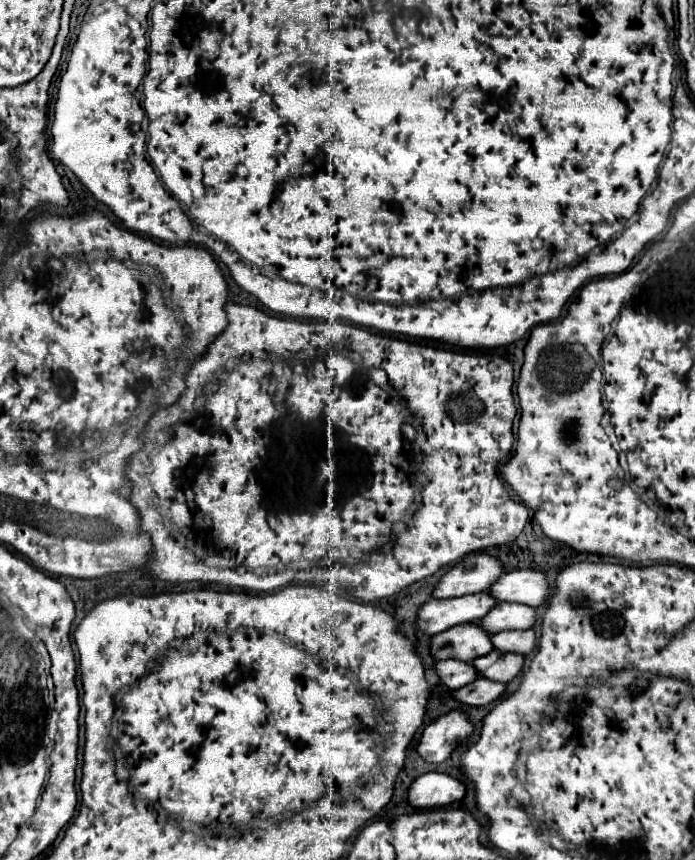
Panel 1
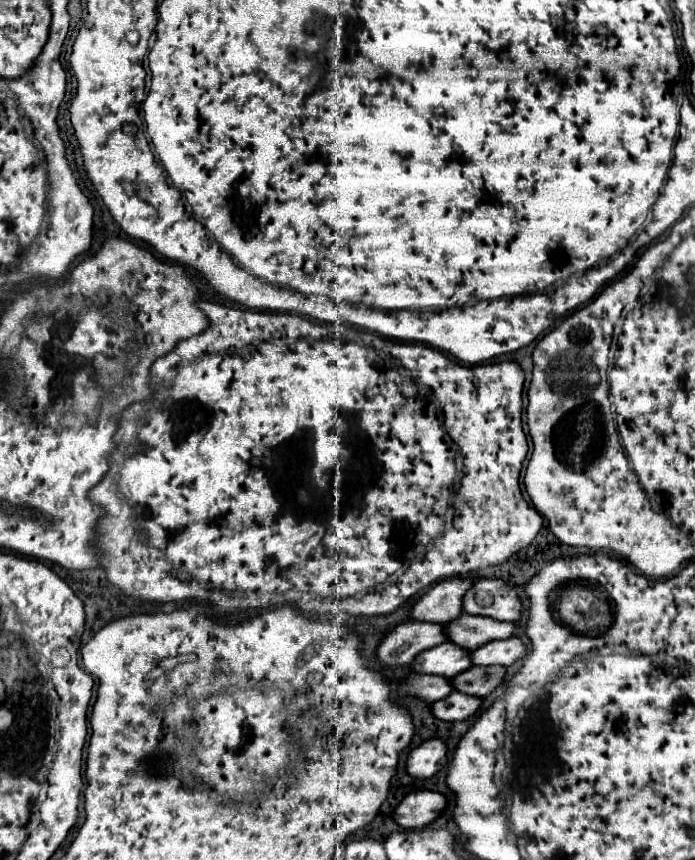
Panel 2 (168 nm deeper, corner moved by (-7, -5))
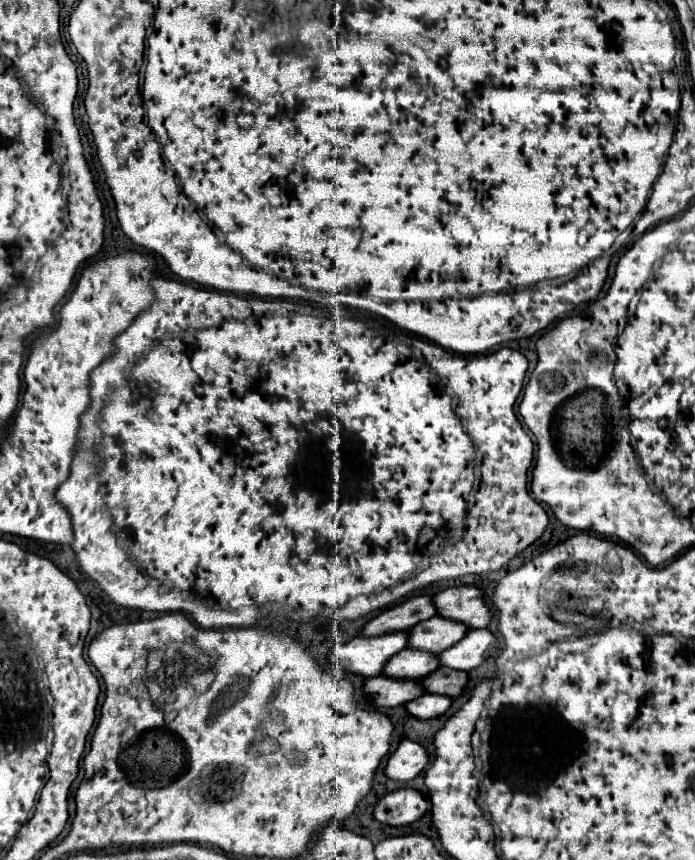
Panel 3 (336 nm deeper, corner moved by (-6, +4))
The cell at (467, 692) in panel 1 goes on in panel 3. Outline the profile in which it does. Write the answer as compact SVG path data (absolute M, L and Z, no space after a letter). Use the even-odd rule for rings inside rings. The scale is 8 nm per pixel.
M425 693L423 697L417 697L415 701L407 703L407 711L417 719L433 719L443 715L451 707L453 699L443 697L437 693Z

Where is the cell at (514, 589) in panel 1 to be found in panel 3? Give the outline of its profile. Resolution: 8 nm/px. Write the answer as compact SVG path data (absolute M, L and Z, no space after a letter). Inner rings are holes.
M475 585L447 587L435 595L435 605L441 617L461 621L471 629L487 627L495 615L495 609L483 599L481 589Z

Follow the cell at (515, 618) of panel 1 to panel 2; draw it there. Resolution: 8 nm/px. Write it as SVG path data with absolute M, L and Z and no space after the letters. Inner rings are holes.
M460 614L456 620L448 622L448 642L464 650L476 650L478 646L484 646L484 642L510 638L514 628L516 626L510 622L498 622L492 618Z

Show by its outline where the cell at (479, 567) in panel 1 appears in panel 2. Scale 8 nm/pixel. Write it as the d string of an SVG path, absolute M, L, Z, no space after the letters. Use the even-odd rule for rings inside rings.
M448 578L442 580L440 584L436 584L434 588L430 588L414 606L410 612L410 620L418 620L418 622L452 622L462 614L462 596L464 592L474 584L474 578Z

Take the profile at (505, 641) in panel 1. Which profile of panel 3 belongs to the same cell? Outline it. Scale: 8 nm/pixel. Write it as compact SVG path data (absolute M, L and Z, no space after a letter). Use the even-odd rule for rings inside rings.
M471 629L459 643L441 653L441 661L445 667L471 671L479 667L485 659L489 659L497 651L495 635L485 629Z

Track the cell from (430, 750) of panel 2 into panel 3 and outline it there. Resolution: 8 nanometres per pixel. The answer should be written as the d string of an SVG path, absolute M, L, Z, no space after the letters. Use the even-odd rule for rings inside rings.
M405 739L397 747L397 751L389 757L385 775L397 781L411 781L425 769L427 763L429 763L427 749L415 741Z

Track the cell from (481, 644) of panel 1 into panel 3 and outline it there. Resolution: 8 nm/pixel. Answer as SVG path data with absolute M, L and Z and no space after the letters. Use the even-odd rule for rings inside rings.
M403 649L391 661L387 663L387 673L389 677L411 677L411 679L423 679L427 673L433 673L435 669L441 667L439 653L431 651L417 651L417 649Z

